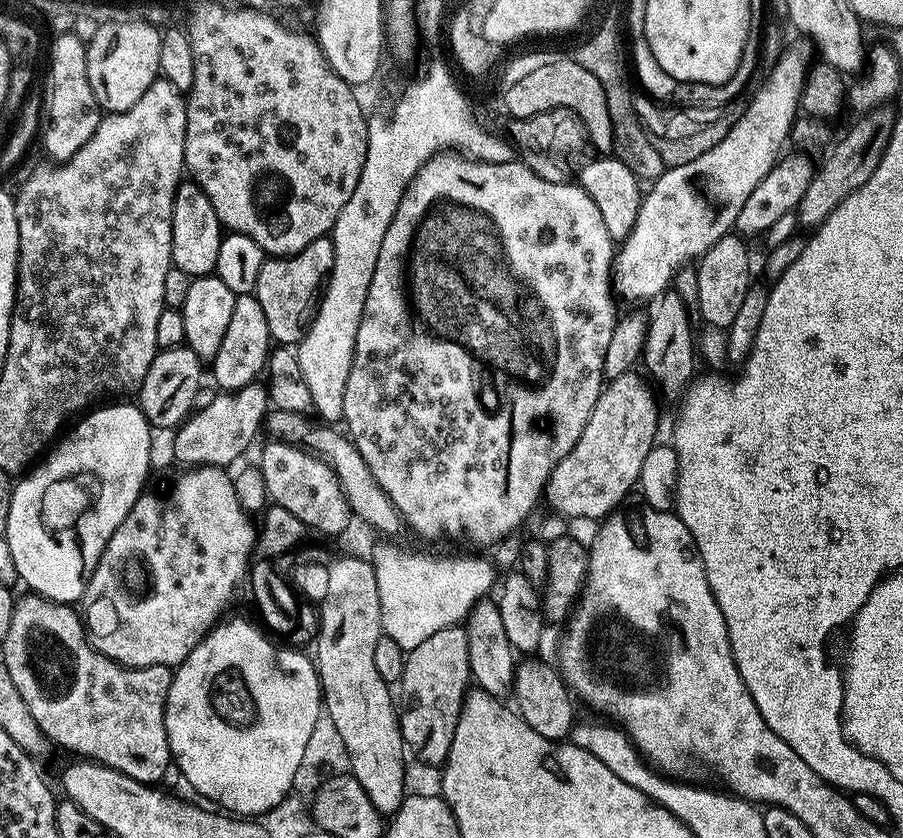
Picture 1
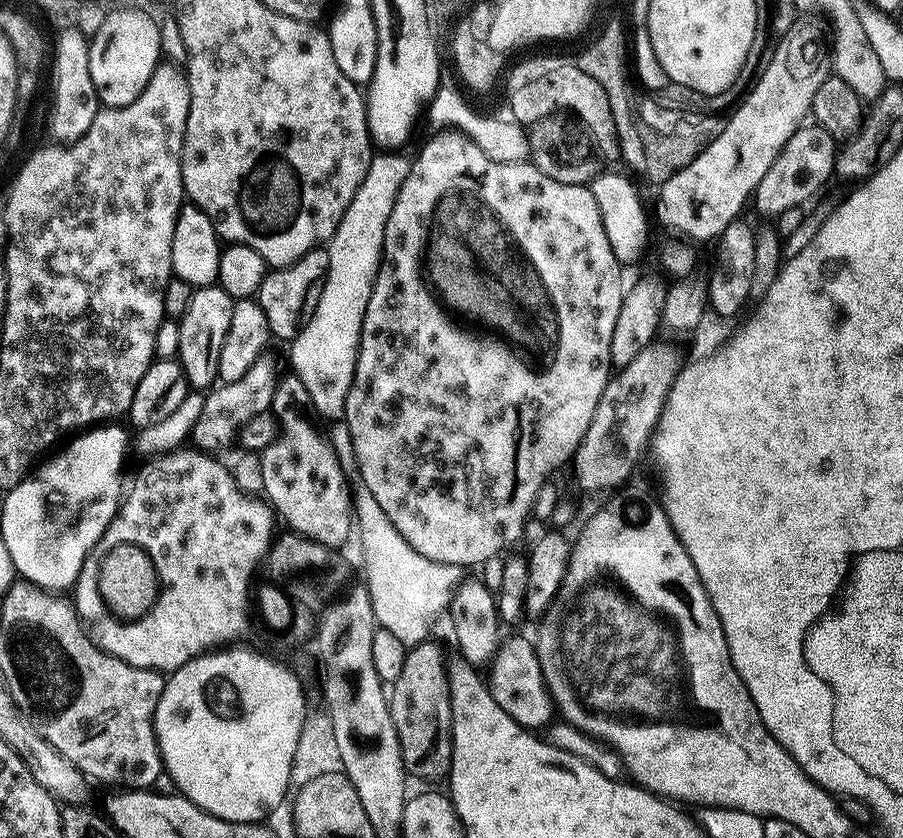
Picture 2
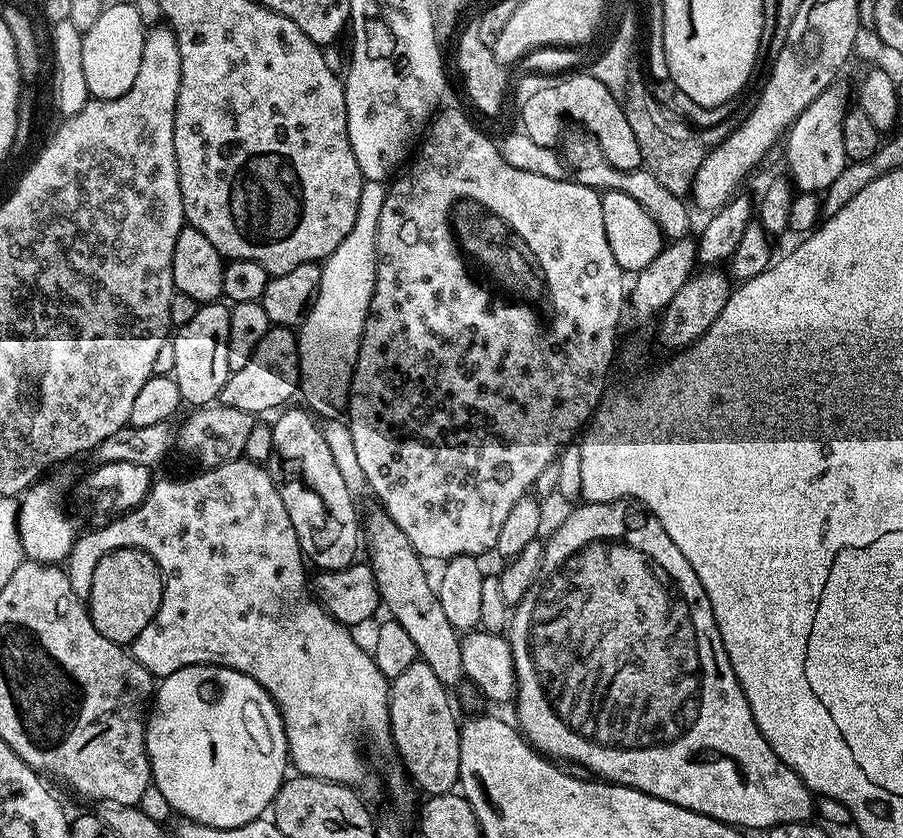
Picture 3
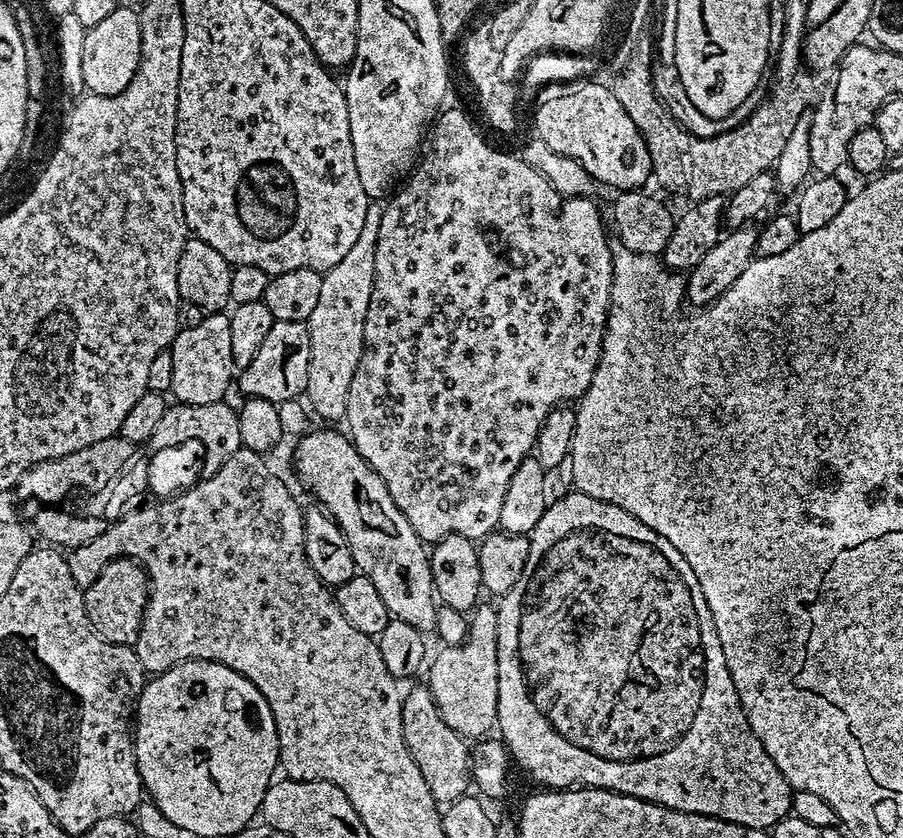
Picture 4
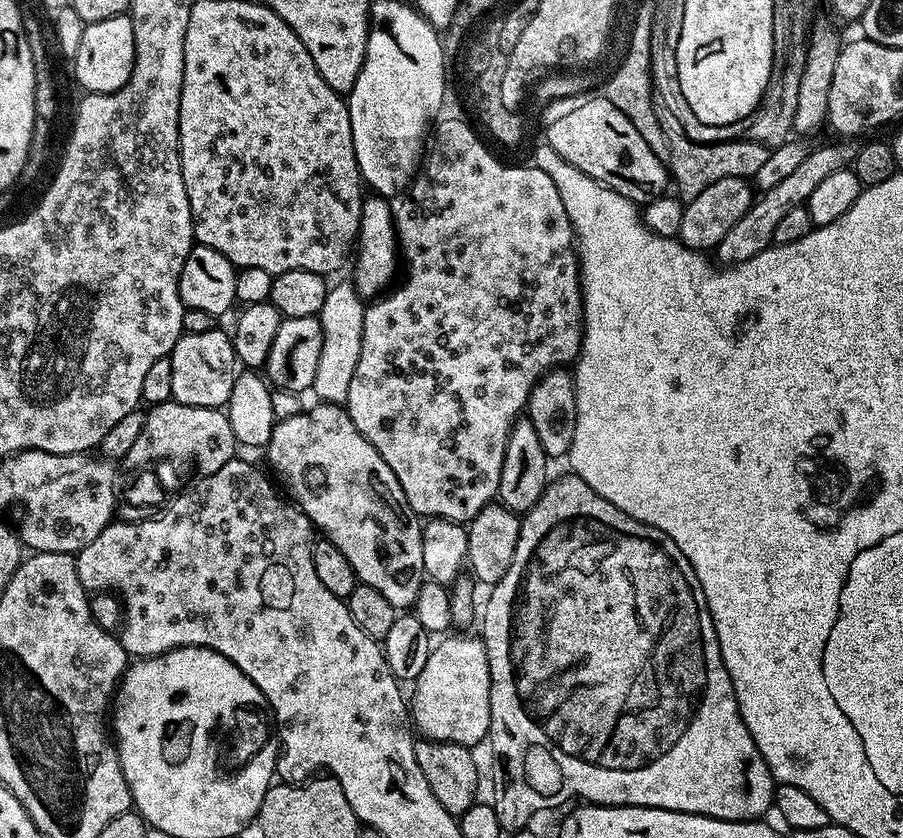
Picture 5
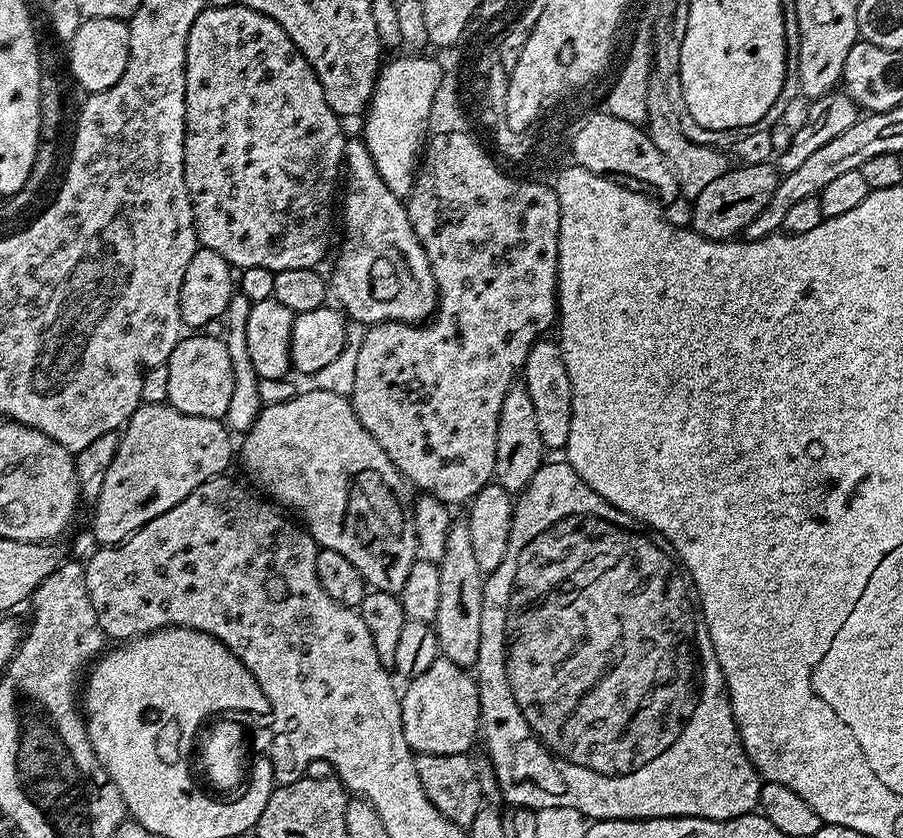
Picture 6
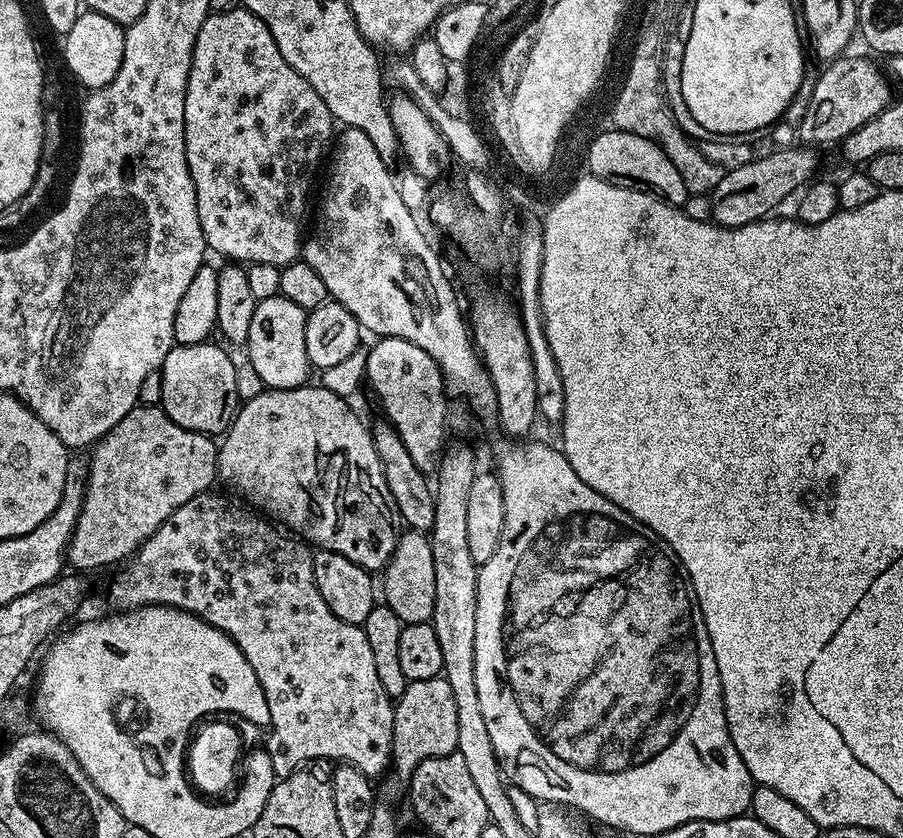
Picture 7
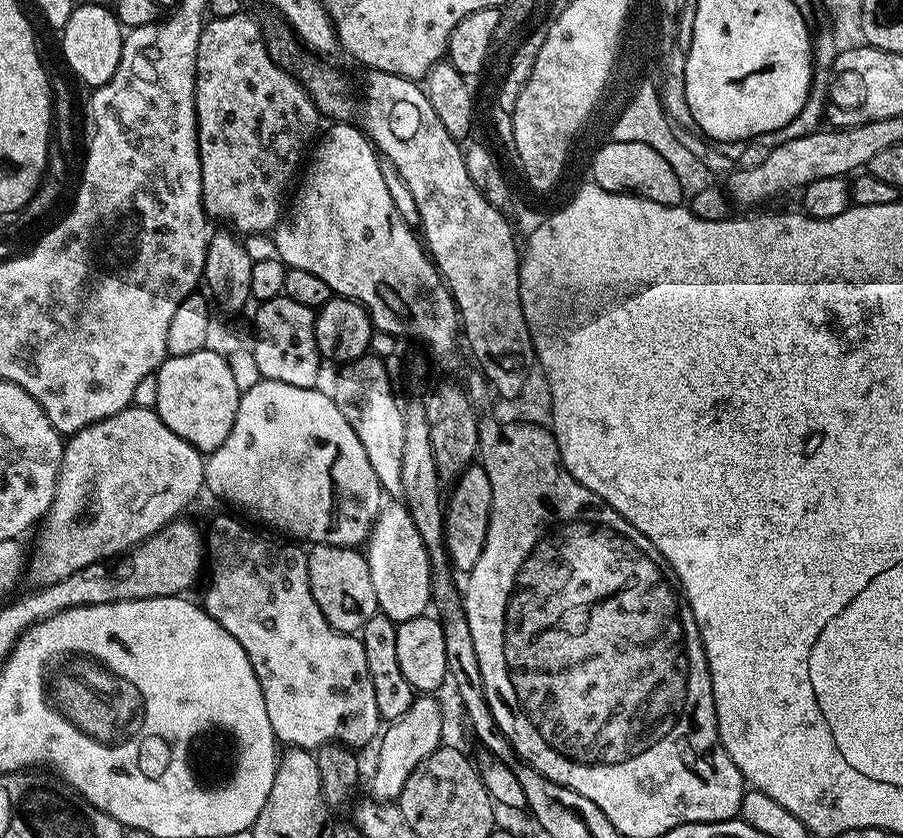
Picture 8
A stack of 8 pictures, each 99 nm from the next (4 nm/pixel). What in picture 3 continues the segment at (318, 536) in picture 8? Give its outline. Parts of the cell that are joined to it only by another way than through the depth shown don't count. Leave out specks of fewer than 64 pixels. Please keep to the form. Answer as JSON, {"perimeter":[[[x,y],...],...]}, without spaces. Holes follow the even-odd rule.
{"perimeter":[[[375,510],[366,516],[366,552],[370,557],[370,563],[374,570],[374,578],[378,582],[378,590],[380,591],[380,599],[385,609],[389,608],[391,619],[397,620],[406,630],[406,634],[410,634],[417,653],[430,666],[430,670],[434,670],[434,674],[438,674],[438,678],[445,686],[453,686],[464,676],[464,667],[462,666],[462,650],[460,649],[460,636],[454,626],[450,626],[446,614],[442,611],[440,605],[440,597],[437,596],[433,581],[428,581],[428,576],[424,573],[426,567],[425,561],[414,550],[414,546],[410,546],[410,542],[406,538],[406,534],[402,534],[402,530],[398,530],[396,523],[391,520],[382,510]]]}

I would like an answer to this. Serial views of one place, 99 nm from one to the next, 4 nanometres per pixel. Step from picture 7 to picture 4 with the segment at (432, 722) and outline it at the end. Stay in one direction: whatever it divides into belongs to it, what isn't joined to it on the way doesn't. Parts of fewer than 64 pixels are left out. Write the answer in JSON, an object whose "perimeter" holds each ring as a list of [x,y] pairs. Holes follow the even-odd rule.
{"perimeter":[[[479,603],[468,623],[468,634],[461,645],[445,645],[428,666],[427,687],[443,721],[467,740],[478,740],[495,729],[497,716],[497,612],[490,603]]]}

